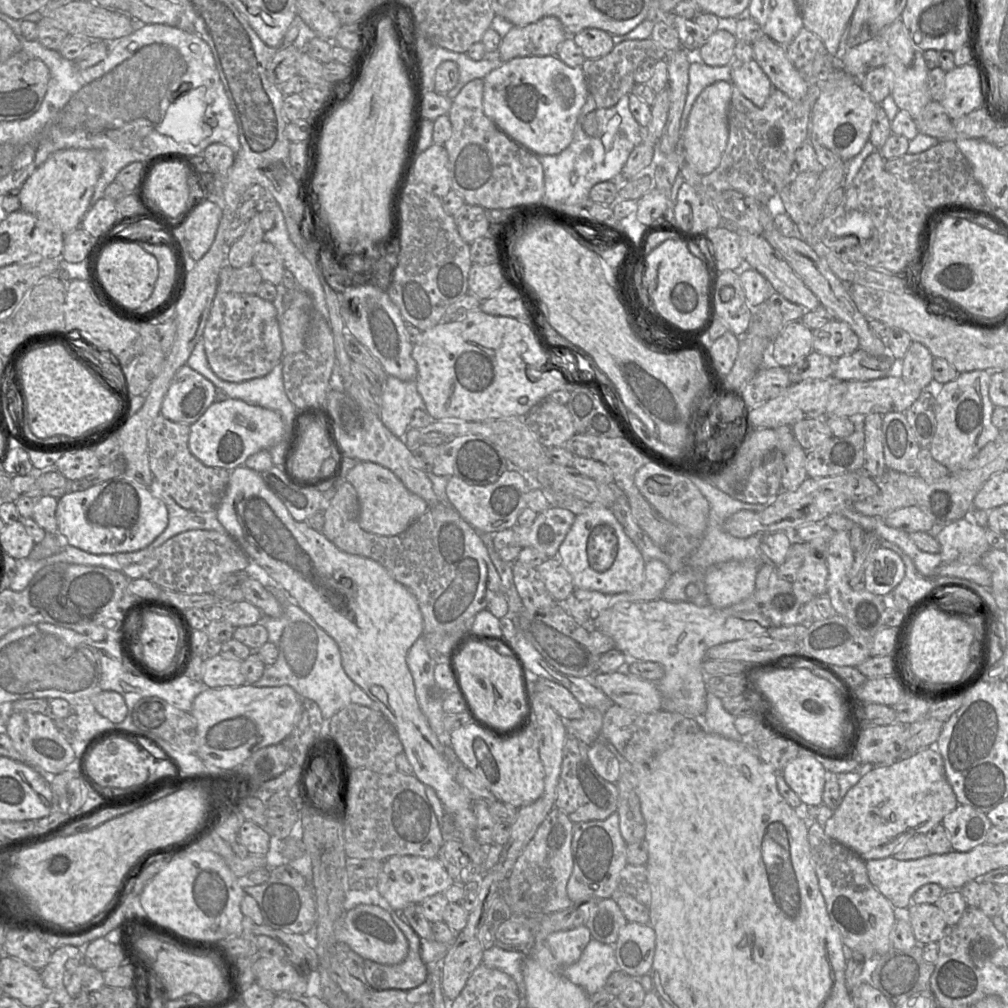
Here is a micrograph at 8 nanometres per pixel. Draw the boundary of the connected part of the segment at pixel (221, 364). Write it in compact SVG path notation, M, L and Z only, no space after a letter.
M227 263L220 271L217 293L202 338L211 370L224 381L243 382L267 375L279 363L268 359L262 340L265 322L275 319L277 311L273 302L257 295L232 292L229 283L232 271L233 267Z

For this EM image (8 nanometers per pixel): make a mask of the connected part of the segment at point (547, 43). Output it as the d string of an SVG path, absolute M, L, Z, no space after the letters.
M544 17L526 26L506 25L505 35L498 48L502 63L514 58L556 55L568 36L559 19Z

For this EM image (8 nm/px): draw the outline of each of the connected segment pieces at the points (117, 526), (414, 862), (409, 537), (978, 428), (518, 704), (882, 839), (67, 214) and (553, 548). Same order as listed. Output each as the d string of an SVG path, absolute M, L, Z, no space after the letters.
M121 475L85 490L66 493L58 499L56 520L65 543L91 554L117 554L139 551L150 545L168 526L168 510L163 501L151 494L149 487Z
M394 855L384 861L378 877L377 889L394 909L404 909L411 903L421 903L437 893L443 893L454 881L438 858Z
M342 482L324 511L324 525L321 533L337 548L348 554L370 558L381 564L399 583L416 597L423 617L422 635L437 631L451 631L460 625L469 625L473 618L487 608L491 596L502 591L500 577L488 555L482 535L467 523L450 506L438 503L428 510L401 534L380 536L366 532L359 525L359 501L354 487Z
M986 370L959 373L956 379L936 387L936 431L929 446L932 457L950 472L957 471L978 454L989 442L995 440L1000 429L992 424L994 405L989 397L990 374Z
M471 641L455 658L455 666L470 710L478 720L501 732L514 730L523 723L526 705L522 693L520 669L502 644Z
M928 747L893 764L877 765L865 772L858 783L848 790L823 829L829 838L849 848L864 861L880 859L892 856L910 836L926 834L932 827L940 824L958 804L956 795L947 781L941 754L935 747Z
M65 149L50 156L22 185L19 193L21 209L43 219L48 219L66 234L81 226L91 207L95 187L101 175L99 153L86 149Z
M549 507L539 513L531 526L516 524L512 530L521 548L532 547L548 559L557 557L558 549L575 521L575 514L565 508Z

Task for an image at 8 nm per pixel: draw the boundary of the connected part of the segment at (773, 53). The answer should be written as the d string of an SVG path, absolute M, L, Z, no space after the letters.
M766 34L752 43L753 59L770 79L773 87L799 101L808 92L808 84L786 55L784 46Z

